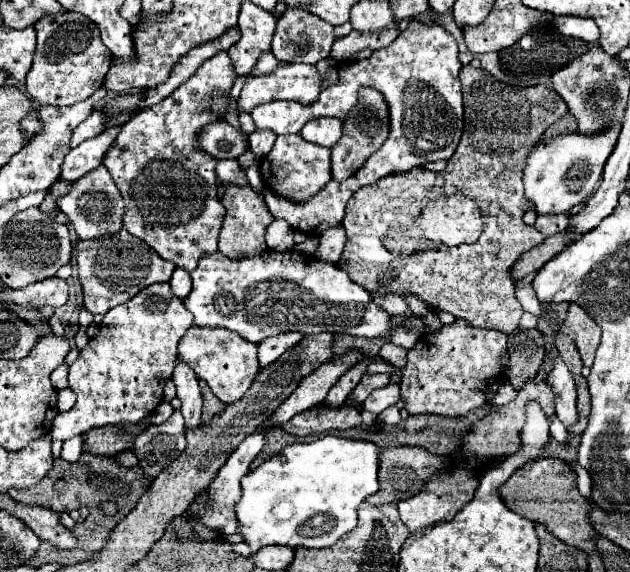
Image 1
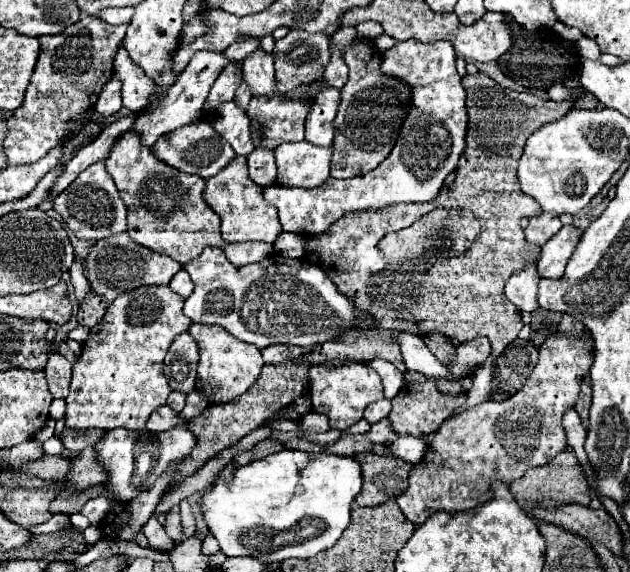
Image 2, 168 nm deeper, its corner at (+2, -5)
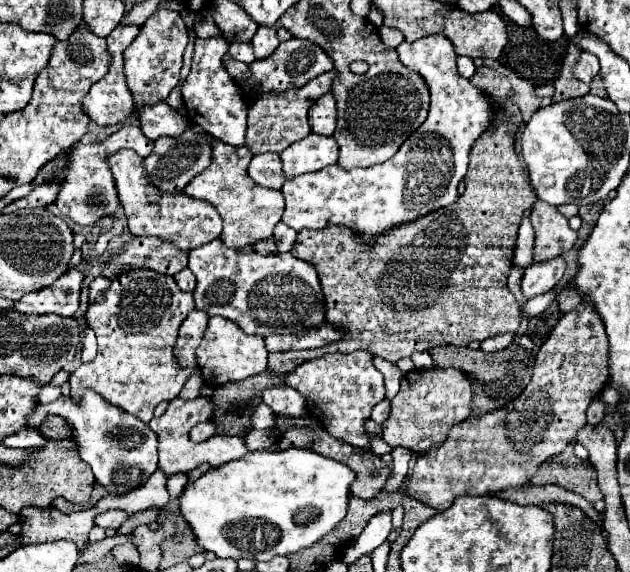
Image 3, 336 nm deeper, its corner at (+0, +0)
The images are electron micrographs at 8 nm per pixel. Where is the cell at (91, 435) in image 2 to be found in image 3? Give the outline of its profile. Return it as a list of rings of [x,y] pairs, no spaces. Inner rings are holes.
[[[48,416],[48,420],[38,430],[52,440],[64,440],[64,438],[70,438],[72,434],[72,428],[60,416]]]

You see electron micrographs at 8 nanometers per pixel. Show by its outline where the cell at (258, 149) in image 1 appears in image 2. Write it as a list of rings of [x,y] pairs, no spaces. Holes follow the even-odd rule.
[[[254,149],[248,155],[250,179],[260,187],[270,187],[276,183],[276,163],[270,149]]]

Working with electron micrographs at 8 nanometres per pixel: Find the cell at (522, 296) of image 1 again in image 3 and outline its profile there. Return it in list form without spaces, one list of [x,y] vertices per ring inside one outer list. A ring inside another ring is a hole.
[[[524,216],[520,222],[520,230],[518,230],[518,240],[516,240],[516,248],[514,248],[514,266],[516,268],[526,268],[528,264],[532,264],[534,260],[534,230],[530,226],[530,218]]]

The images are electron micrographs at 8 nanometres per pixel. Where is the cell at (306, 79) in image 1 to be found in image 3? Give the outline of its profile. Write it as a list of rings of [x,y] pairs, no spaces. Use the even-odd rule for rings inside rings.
[[[258,28],[256,36],[252,38],[252,48],[254,48],[256,60],[268,58],[278,48],[278,44],[280,44],[280,40],[276,36],[276,28]]]

